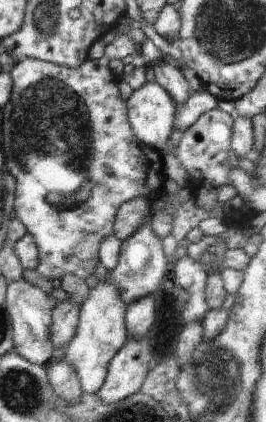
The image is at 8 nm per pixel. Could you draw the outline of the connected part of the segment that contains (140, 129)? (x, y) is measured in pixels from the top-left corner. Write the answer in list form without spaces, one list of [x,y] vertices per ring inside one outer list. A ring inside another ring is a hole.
[[[146,81],[133,91],[127,102],[128,121],[143,144],[165,154],[175,127],[177,105],[158,82]]]

